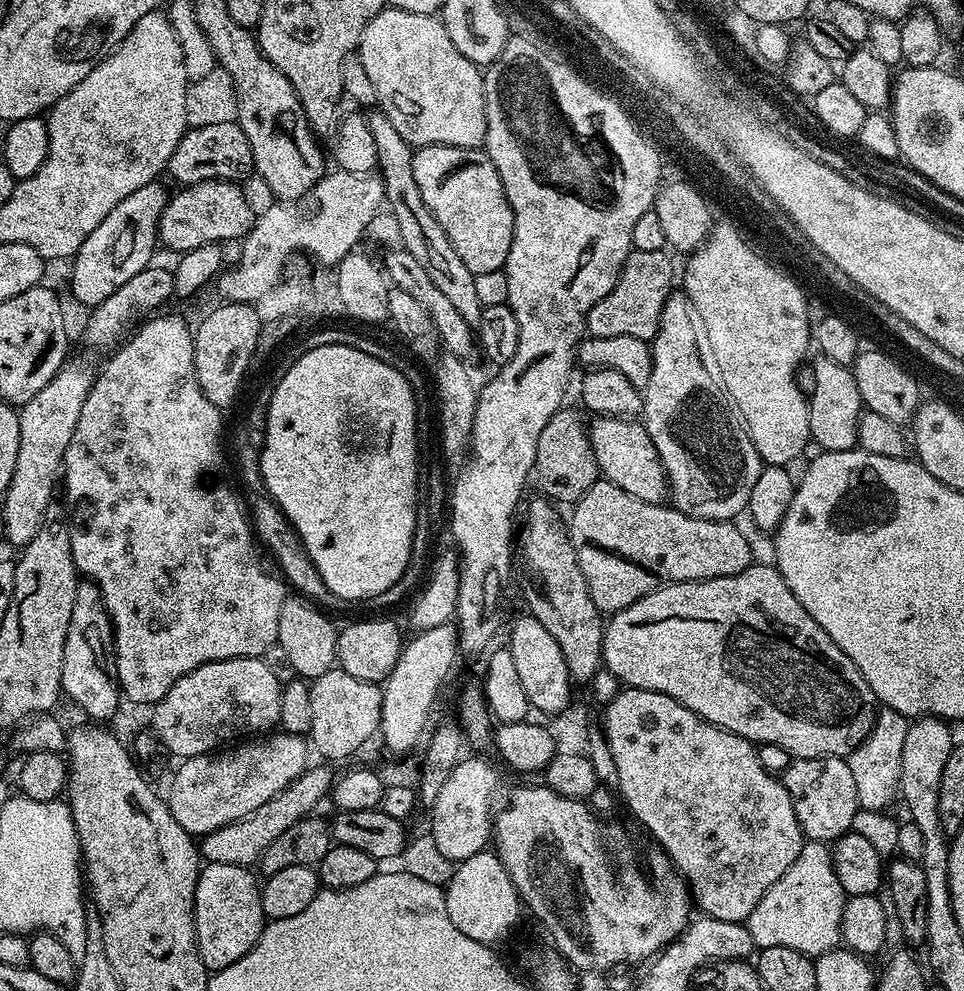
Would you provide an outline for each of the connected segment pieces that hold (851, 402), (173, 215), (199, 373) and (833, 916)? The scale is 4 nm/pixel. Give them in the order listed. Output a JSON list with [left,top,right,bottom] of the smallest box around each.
[[808,355,865,452],[158,180,254,254],[192,302,262,410],[746,842,845,958]]

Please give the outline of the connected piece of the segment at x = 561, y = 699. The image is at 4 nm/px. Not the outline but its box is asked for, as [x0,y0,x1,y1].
[506,614,574,714]

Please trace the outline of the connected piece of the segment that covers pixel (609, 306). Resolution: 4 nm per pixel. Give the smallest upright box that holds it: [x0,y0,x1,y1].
[586,251,674,342]

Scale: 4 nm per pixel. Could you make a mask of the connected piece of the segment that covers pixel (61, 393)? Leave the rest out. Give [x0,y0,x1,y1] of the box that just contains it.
[2,359,97,544]

